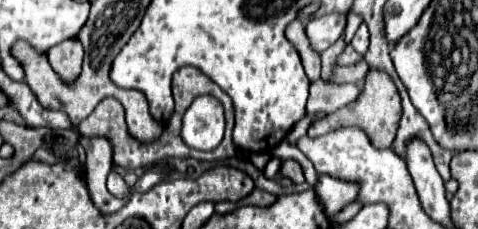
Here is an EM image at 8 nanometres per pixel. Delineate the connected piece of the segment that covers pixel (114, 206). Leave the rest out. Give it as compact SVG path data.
M95 136L95 138L87 138L81 140L81 144L85 146L85 152L89 154L89 168L85 170L85 180L87 180L87 188L89 194L93 198L93 204L103 212L117 212L123 208L125 200L111 196L105 180L107 174L113 166L113 146L105 136Z

